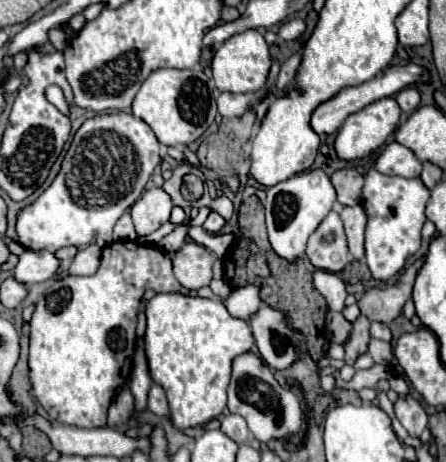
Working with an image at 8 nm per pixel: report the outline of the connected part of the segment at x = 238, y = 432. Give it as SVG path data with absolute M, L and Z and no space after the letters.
M228 413L228 415L224 415L224 417L220 419L220 423L222 423L220 431L222 431L222 433L226 433L226 435L228 435L232 441L236 441L238 445L240 445L240 443L244 443L244 441L248 441L250 431L248 431L246 419L244 419L242 415Z

